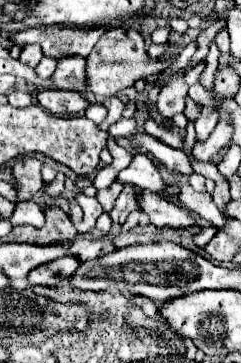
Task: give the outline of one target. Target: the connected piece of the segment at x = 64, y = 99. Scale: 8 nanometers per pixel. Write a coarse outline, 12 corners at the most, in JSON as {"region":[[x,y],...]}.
{"region":[[42,90],[38,102],[56,116],[82,116],[90,106],[80,92]]}

